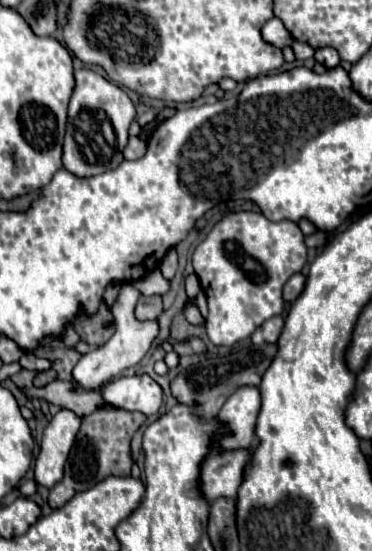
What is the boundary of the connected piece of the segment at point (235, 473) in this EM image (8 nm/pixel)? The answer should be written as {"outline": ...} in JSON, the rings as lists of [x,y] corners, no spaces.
{"outline":[[[235,450],[223,454],[207,454],[199,468],[199,490],[211,504],[217,498],[235,498],[249,450]]]}

